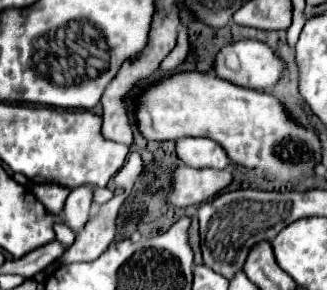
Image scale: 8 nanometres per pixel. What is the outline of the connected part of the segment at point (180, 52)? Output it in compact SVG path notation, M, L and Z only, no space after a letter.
M182 29L177 37L177 44L170 54L162 61L159 72L167 75L173 72L181 64L189 51L188 31Z

